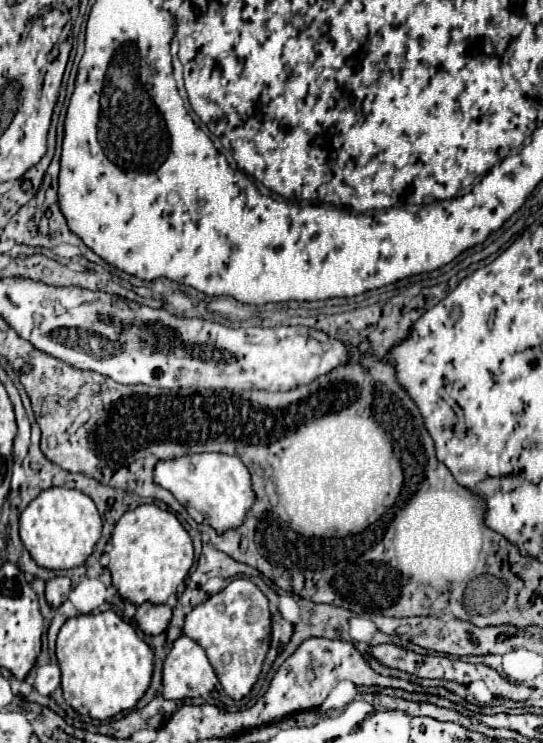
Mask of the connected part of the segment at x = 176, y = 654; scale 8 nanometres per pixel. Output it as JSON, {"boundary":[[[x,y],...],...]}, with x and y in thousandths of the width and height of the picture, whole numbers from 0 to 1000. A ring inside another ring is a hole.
{"boundary":[[[344,856],[326,859],[300,891],[300,937],[308,942],[378,939],[396,923],[400,910],[374,872]]]}

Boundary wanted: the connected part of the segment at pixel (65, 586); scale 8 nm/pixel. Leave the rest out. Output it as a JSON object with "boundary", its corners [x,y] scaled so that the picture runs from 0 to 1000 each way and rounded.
{"boundary":[[[105,775],[105,778],[94,778],[83,789],[83,802],[87,802],[87,810],[98,816],[98,818],[109,818],[123,802],[131,797],[131,781],[123,775]]]}

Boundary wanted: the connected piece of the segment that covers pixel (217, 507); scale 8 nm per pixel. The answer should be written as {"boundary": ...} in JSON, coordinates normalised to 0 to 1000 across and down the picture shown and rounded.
{"boundary":[[[389,608],[293,622],[285,627],[285,649],[311,659],[344,684],[348,694],[359,703],[385,705],[403,719],[440,711],[440,705],[448,705],[455,689],[462,686],[462,678],[470,678],[462,638],[436,614]]]}

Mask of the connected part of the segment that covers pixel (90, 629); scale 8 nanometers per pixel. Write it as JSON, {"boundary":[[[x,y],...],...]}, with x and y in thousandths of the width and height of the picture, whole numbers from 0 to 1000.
{"boundary":[[[204,821],[127,832],[105,856],[105,891],[112,899],[112,926],[120,945],[149,964],[168,964],[175,969],[197,969],[249,953],[249,948],[271,931],[282,907],[282,875],[252,856],[241,840],[223,834]]]}

